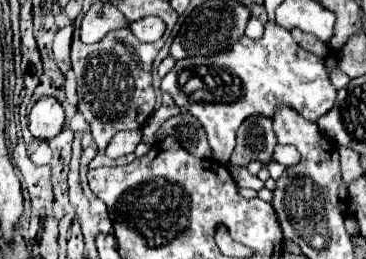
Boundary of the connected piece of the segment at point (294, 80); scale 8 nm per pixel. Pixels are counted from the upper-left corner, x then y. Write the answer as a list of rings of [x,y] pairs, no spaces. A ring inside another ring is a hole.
[[[266,23],[264,35],[254,41],[250,37],[240,37],[229,50],[216,55],[192,55],[178,60],[172,71],[162,79],[162,91],[168,91],[174,97],[174,103],[180,109],[190,111],[206,129],[208,143],[212,147],[214,159],[222,165],[228,165],[230,153],[236,145],[236,131],[244,119],[264,115],[272,119],[280,107],[290,107],[304,119],[316,123],[324,113],[328,113],[336,99],[336,87],[326,77],[326,65],[322,57],[304,51],[290,37],[288,29],[280,29],[280,25]],[[194,66],[207,66],[229,71],[230,79],[220,81],[216,89],[210,89],[208,97],[192,99],[192,95],[184,93],[178,85],[178,75],[184,69]]]

